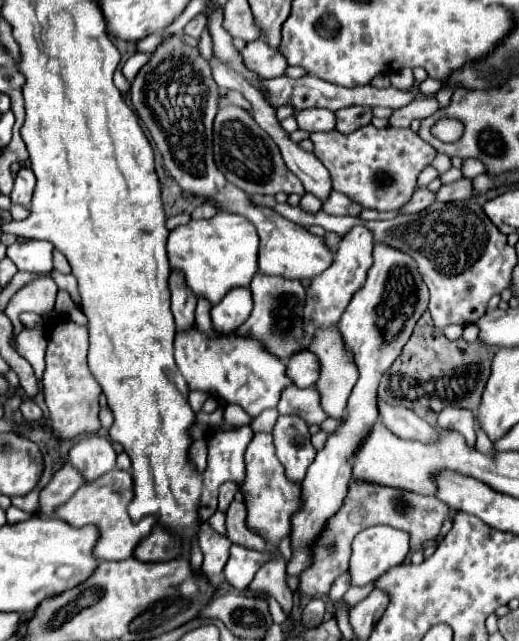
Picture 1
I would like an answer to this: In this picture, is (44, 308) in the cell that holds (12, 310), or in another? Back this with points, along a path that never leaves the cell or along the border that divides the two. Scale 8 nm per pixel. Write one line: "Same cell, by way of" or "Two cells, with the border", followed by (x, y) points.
Same cell, by way of (41, 305)

